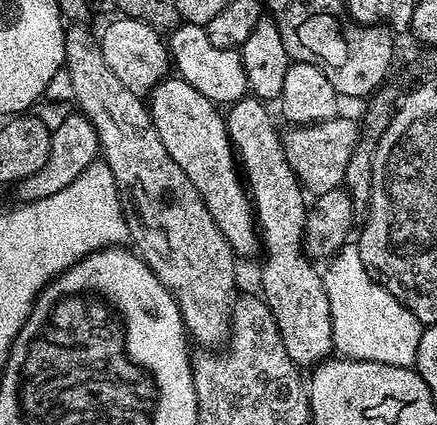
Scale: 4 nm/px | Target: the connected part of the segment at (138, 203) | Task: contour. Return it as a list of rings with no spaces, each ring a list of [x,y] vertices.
[[[71,23],[66,28],[66,63],[64,76],[70,79],[70,92],[79,104],[81,115],[88,117],[92,126],[98,131],[101,159],[112,170],[112,178],[116,178],[118,197],[122,203],[122,213],[130,231],[130,240],[142,261],[149,266],[160,282],[174,296],[182,310],[182,318],[187,333],[194,336],[207,349],[214,350],[225,345],[230,336],[231,321],[234,318],[234,260],[236,253],[224,238],[220,226],[204,206],[204,198],[188,182],[188,174],[180,170],[176,162],[172,162],[172,154],[164,150],[164,142],[160,142],[160,134],[156,134],[156,126],[150,117],[147,101],[137,96],[112,70],[108,62],[104,62],[102,45],[99,37],[89,32],[86,24]]]

